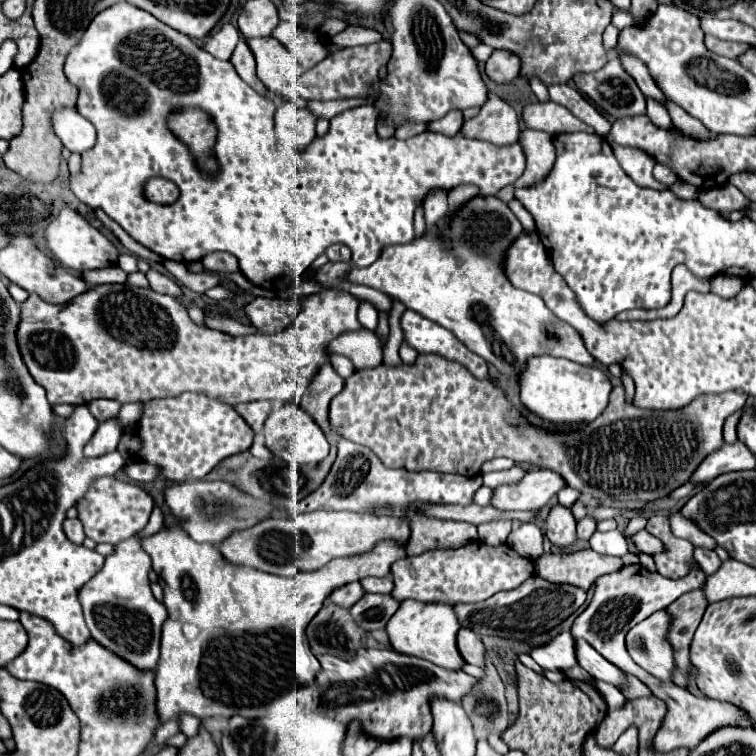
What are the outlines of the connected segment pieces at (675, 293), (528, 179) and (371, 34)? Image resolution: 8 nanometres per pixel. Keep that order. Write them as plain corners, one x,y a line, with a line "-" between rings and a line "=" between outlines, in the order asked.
676,265
671,273
672,301
664,309
632,309
618,313
615,318
619,321
651,321
674,317
682,309
686,293
692,289
698,293
708,293
708,283
710,279
696,279
684,265
=
524,129
520,141
526,153
526,171
518,179
516,187
534,187
542,183
552,171
556,159
552,135
534,129
=
350,25
348,29
344,29
342,33
332,37
332,43
340,43
340,47
352,47
352,45
368,45
368,43
378,43
384,37
372,29
372,27
364,27
364,25

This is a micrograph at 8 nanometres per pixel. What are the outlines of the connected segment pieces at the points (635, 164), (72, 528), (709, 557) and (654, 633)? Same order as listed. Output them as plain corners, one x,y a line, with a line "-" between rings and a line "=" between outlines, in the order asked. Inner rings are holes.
620,147
620,151
614,151
620,167
626,171
626,175
640,187
652,187
652,189
666,189
666,185
654,181
652,169
656,161
648,159
644,151
636,151
632,147
=
66,519
66,521
64,521
64,533
66,533
66,537
68,537
72,543
76,543
76,545
82,545
82,541
86,539
84,529
82,529
82,523
80,523
78,519
=
694,549
694,557
696,557
696,561
700,563
700,567
706,575
712,575
722,565
720,557
714,551
708,551
708,549
=
660,609
632,627
626,635
626,647
634,663
660,681
672,681
676,671
674,651
668,641
670,625
672,615
668,615
666,609

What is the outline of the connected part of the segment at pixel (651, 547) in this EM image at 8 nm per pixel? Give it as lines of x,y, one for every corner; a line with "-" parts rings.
642,529
640,533
636,533
636,535
632,537
632,541
636,543
636,547
638,547
642,553
654,555
654,553
662,553
662,551
664,551
664,543
662,543
660,539
656,539
654,535
650,535
646,529

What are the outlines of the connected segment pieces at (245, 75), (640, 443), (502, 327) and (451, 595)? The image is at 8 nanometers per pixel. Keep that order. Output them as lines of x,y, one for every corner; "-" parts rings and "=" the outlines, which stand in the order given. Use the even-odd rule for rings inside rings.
242,37
240,43
236,45
230,61
232,61
234,69
238,71
238,75
240,75
248,85
252,85
252,87
256,89
256,93
272,99
276,105
282,105
282,103
284,103
282,97
278,97
278,95
274,95
272,91
268,91
268,87
264,87
264,85
260,83
260,79
256,77
256,61
254,61
254,55
252,55
250,47
246,47
246,39
244,39
244,37
=
418,355
416,363
412,367
406,367
406,365
400,365
400,367
386,367
386,365
378,365
374,369
360,369
360,371
354,371
352,377
346,379
346,385
344,385
344,391
340,391
332,401
330,401
330,427
332,427
332,433
338,435
338,437
346,437
348,441
354,441
354,443
360,443
360,445
366,445
370,447
386,467
394,467
394,469
408,469
408,471
424,471
424,469
430,469
430,471
440,471
440,473
458,473
458,475
478,475
480,471
480,465
488,459
494,459
494,457
508,457
508,459
514,459
516,463
526,463
526,465
538,465
538,467
544,467
544,469
554,469
554,471
560,471
560,475
564,475
564,481
578,489
582,495
590,495
590,497
596,497
596,499
608,499
608,501
656,501
656,499
662,499
666,497
670,491
674,491
676,487
684,485
688,481
688,475
692,475
692,471
698,467
700,459
704,459
704,455
716,451
724,441
722,441
722,425
726,421
728,415
736,413
738,409
744,407
746,403
746,393
742,391
730,391
730,393
720,393
720,395
710,395
708,399
696,399
696,403
692,403
692,407
686,407
684,411
640,411
638,407
634,407
632,403
624,403
624,387
614,387
612,389
612,399
610,399
610,405
608,409
604,411
604,415
600,415
594,423
590,425
582,425
580,429
572,429
568,433
548,433
548,431
542,431
542,429
536,429
536,427
530,427
524,417
518,413
518,409
514,409
510,405
510,401
504,397
504,391
498,389
492,381
482,381
482,379
476,379
472,377
464,367
460,367
458,363
448,363
446,359
440,359
438,355
=
474,197
452,219
452,227
448,231
448,235
452,237
452,249
444,247
446,235
438,237
438,233
430,233
420,239
414,239
410,245
388,247
386,251
382,251
380,259
366,269
352,267
348,279
352,283
378,289
390,295
392,299
400,299
408,309
418,311
422,317
454,333
472,353
480,355
484,361
494,365
502,375
516,383
522,371
526,369
526,361
536,355
564,357
580,365
592,365
594,357
586,351
582,337
576,329
572,329
564,321
558,323
558,317
546,307
546,303
538,295
516,289
508,283
502,271
502,255
510,245
510,239
520,233
522,225
506,203
502,203
496,197
=
472,541
460,549
426,551
418,557
398,559
392,565
394,591
392,597
398,601
414,599
420,603
478,603
486,601
498,591
514,589
534,575
532,559
524,559
508,545
490,547
482,541

